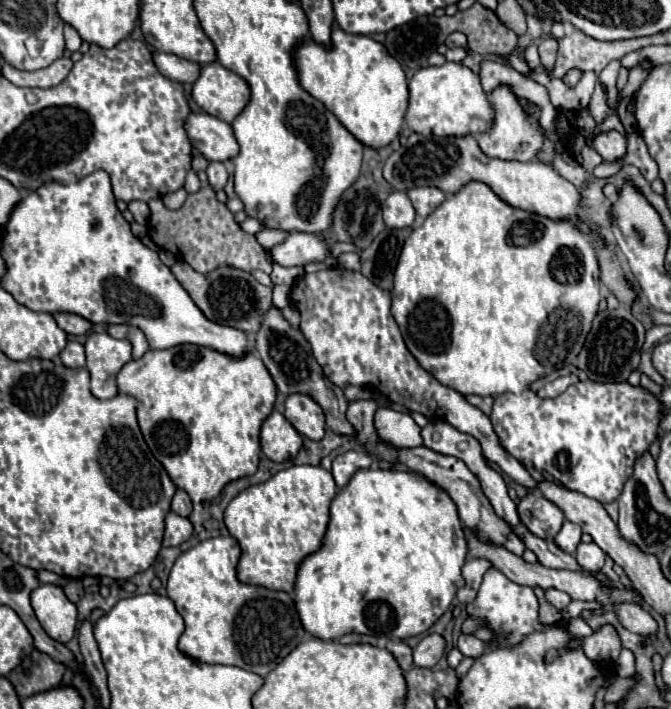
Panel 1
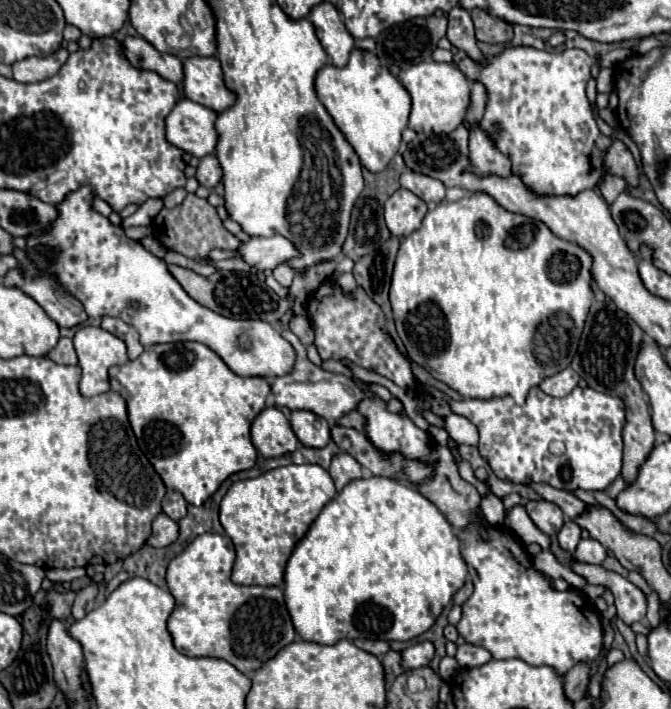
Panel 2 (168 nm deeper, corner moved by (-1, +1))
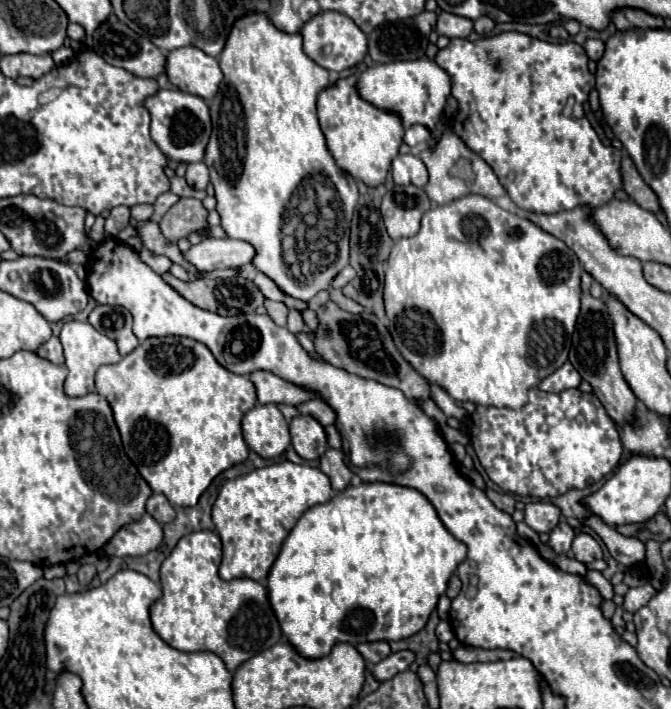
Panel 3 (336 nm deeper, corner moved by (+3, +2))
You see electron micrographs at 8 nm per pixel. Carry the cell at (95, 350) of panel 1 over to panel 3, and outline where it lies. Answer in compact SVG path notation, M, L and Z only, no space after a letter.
M68 321L62 327L60 341L64 345L64 357L66 357L66 367L68 367L68 377L64 383L66 395L68 397L82 397L94 391L94 375L100 365L106 363L118 363L122 357L118 353L118 347L112 339L106 335L98 333L90 323L80 323L80 321Z

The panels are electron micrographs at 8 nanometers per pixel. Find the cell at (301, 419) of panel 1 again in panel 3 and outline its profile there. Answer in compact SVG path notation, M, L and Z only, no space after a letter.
M298 415L290 421L290 435L296 453L308 461L318 459L326 451L324 427L310 415Z

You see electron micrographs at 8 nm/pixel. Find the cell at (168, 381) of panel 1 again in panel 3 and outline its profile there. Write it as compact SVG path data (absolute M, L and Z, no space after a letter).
M150 337L118 363L100 367L96 373L96 391L112 405L126 455L152 491L164 493L174 507L196 505L216 475L244 463L248 457L248 445L242 437L242 417L256 405L256 387L252 387L246 375L226 371L200 341L188 337Z

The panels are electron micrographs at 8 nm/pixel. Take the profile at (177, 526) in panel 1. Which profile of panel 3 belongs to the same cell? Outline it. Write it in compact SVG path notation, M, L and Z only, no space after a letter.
M144 515L140 521L122 527L104 547L104 551L112 557L128 557L128 555L144 555L156 549L162 543L164 531L162 525L152 519L152 515Z

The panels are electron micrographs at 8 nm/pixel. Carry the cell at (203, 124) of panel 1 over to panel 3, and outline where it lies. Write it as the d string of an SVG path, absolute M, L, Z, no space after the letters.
M160 89L154 97L146 99L146 107L152 115L150 135L160 151L174 161L194 163L204 159L204 149L210 137L210 113L202 97L184 93L180 89Z

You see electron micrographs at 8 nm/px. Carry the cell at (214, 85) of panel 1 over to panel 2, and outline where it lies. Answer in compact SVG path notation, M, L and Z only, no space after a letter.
M190 56L182 64L186 98L212 108L214 112L222 112L228 104L232 104L236 96L228 92L220 70L220 60L216 56Z

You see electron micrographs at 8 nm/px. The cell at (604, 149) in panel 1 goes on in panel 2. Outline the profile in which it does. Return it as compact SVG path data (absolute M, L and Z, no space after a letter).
M614 140L612 142L612 146L608 148L608 154L606 154L606 162L604 164L606 164L608 174L622 176L626 180L626 184L632 186L632 188L640 186L638 166L636 166L630 150L620 140Z

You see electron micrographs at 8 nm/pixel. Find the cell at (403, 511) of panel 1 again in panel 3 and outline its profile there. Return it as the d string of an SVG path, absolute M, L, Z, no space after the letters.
M394 483L348 485L328 503L308 509L294 525L268 575L268 599L282 633L294 649L318 659L336 643L400 641L424 629L438 599L446 593L448 579L464 561L466 547L440 523L432 503L416 489Z

